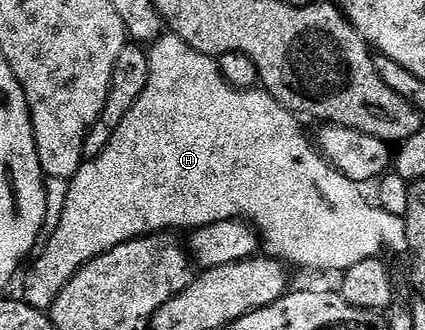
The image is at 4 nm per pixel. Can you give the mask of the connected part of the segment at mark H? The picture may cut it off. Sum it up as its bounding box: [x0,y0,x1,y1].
[23,32,409,311]

